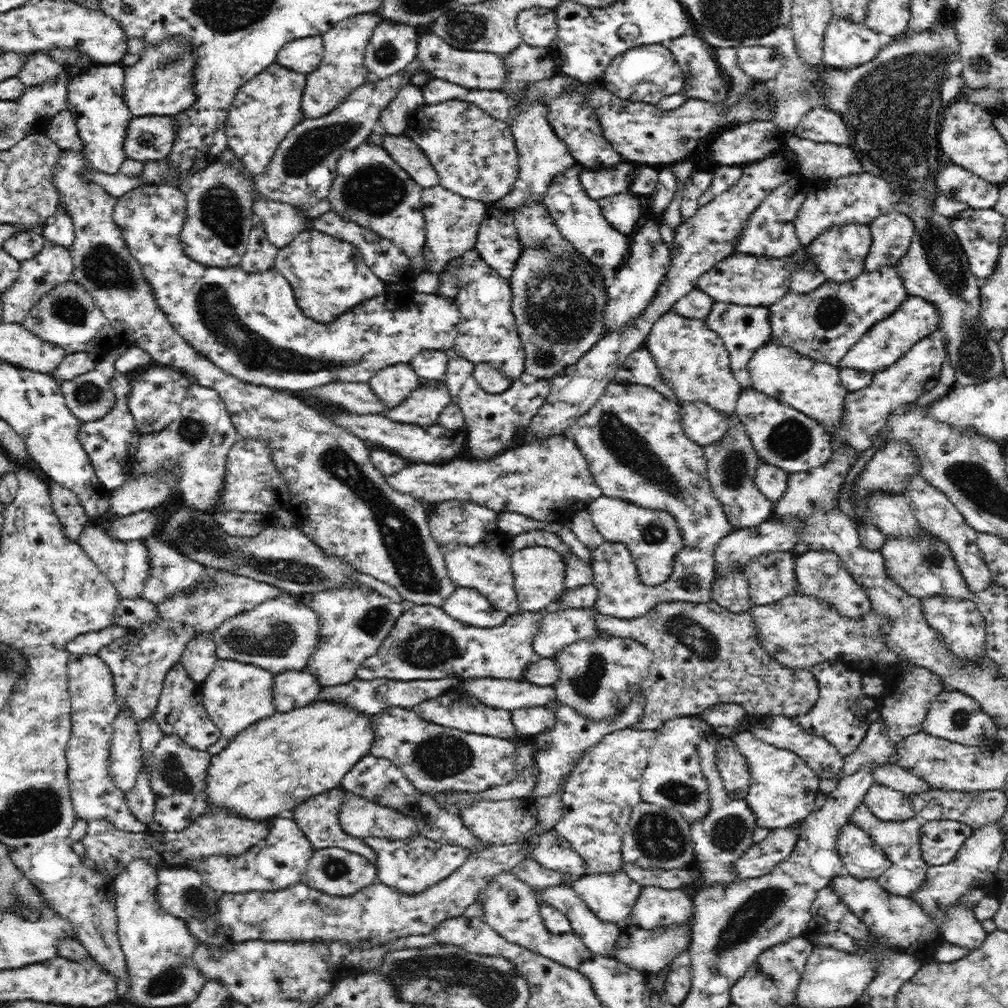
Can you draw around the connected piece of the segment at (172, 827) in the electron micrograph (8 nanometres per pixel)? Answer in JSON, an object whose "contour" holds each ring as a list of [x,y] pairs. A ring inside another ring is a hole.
{"contour":[[[166,736],[160,744],[158,744],[158,747],[156,748],[156,751],[154,754],[152,754],[151,759],[151,767],[153,768],[153,780],[152,780],[152,788],[154,791],[156,791],[156,812],[154,816],[154,820],[150,824],[147,825],[148,830],[154,832],[154,833],[178,833],[186,830],[188,826],[192,826],[192,823],[194,823],[194,820],[197,818],[200,818],[202,814],[204,814],[207,811],[207,807],[209,805],[212,805],[212,801],[210,801],[210,798],[208,798],[208,780],[209,780],[209,771],[212,764],[212,758],[214,753],[208,752],[208,751],[198,751],[195,749],[190,749],[182,739],[176,737],[176,736]]]}

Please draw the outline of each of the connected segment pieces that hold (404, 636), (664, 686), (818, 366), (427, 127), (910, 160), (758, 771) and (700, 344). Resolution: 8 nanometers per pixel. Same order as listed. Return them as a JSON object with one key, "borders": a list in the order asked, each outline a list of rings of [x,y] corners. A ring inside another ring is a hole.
{"borders":[[[[424,604],[407,605],[372,656],[365,658],[356,671],[360,680],[442,679],[444,677],[494,677],[522,679],[524,669],[535,657],[532,635],[539,611],[512,613],[504,624],[490,628],[450,616],[443,608]]],[[[711,598],[701,603],[688,600],[661,600],[646,612],[632,618],[620,618],[604,614],[594,606],[592,622],[601,634],[630,637],[640,641],[653,652],[647,676],[640,683],[640,694],[644,695],[645,706],[640,720],[630,730],[650,731],[664,722],[678,716],[696,716],[706,706],[731,703],[745,710],[750,719],[763,716],[784,716],[798,719],[814,707],[819,695],[818,679],[810,667],[792,667],[772,656],[760,639],[756,615],[752,608],[742,612],[732,612],[720,606]]],[[[770,338],[752,353],[747,365],[756,391],[766,396],[790,403],[794,408],[818,419],[828,431],[840,416],[843,398],[848,390],[839,378],[841,369],[827,361],[804,355],[778,339]]],[[[456,99],[424,104],[408,117],[403,134],[429,158],[444,188],[486,203],[497,202],[512,191],[519,164],[510,127],[474,103]]],[[[948,12],[945,13],[937,23],[933,24],[933,27],[929,30],[918,30],[918,32],[908,32],[898,34],[898,36],[892,37],[890,42],[886,42],[884,46],[880,47],[880,50],[873,56],[870,60],[867,60],[864,64],[854,65],[853,67],[821,67],[819,72],[815,74],[815,77],[809,82],[809,84],[804,85],[800,88],[796,95],[801,96],[811,96],[815,95],[818,99],[819,105],[824,106],[826,110],[837,114],[844,123],[846,127],[846,132],[848,133],[848,145],[852,149],[855,159],[860,164],[862,171],[871,174],[874,178],[881,178],[886,185],[888,185],[891,195],[896,200],[896,202],[903,204],[905,208],[905,215],[912,221],[914,228],[913,236],[911,238],[911,244],[909,245],[908,251],[904,254],[904,257],[899,263],[899,272],[904,279],[904,285],[906,286],[907,292],[912,297],[919,297],[924,301],[932,304],[932,307],[936,309],[936,314],[938,315],[937,322],[937,332],[941,335],[946,343],[947,357],[950,360],[950,365],[954,369],[954,375],[956,380],[962,385],[967,384],[978,384],[978,382],[986,380],[988,377],[998,376],[1000,372],[1004,371],[1002,353],[999,345],[999,340],[995,339],[990,335],[988,327],[983,324],[982,320],[982,300],[981,300],[981,287],[980,279],[972,273],[971,266],[969,263],[968,256],[966,255],[965,249],[954,231],[952,225],[952,217],[946,216],[940,211],[936,211],[936,198],[939,196],[938,180],[942,176],[942,168],[940,168],[940,156],[944,158],[940,150],[939,142],[939,128],[941,125],[941,114],[942,112],[942,98],[940,97],[940,92],[942,92],[942,84],[944,84],[945,79],[948,77],[947,68],[948,64],[951,63],[954,56],[960,55],[960,37],[958,29],[958,16],[957,13]]],[[[747,730],[732,737],[750,763],[751,788],[746,799],[758,817],[758,825],[769,829],[790,828],[817,809],[814,799],[820,792],[819,779],[804,760],[790,750],[765,744]]],[[[668,310],[654,321],[644,346],[654,356],[661,378],[678,395],[679,402],[704,399],[734,414],[741,388],[732,374],[730,355],[723,340],[712,332],[707,322],[684,318]]]]}

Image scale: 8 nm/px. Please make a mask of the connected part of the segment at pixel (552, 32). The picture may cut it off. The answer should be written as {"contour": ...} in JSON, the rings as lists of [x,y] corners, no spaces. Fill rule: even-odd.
{"contour":[[[526,7],[515,22],[522,38],[531,45],[552,46],[556,36],[555,11],[544,7]]]}

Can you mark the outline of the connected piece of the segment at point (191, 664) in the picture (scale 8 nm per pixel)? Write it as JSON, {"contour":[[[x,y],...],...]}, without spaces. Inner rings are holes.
{"contour":[[[199,635],[192,639],[177,660],[186,673],[186,676],[195,683],[202,684],[210,676],[215,660],[215,644],[211,635]]]}

